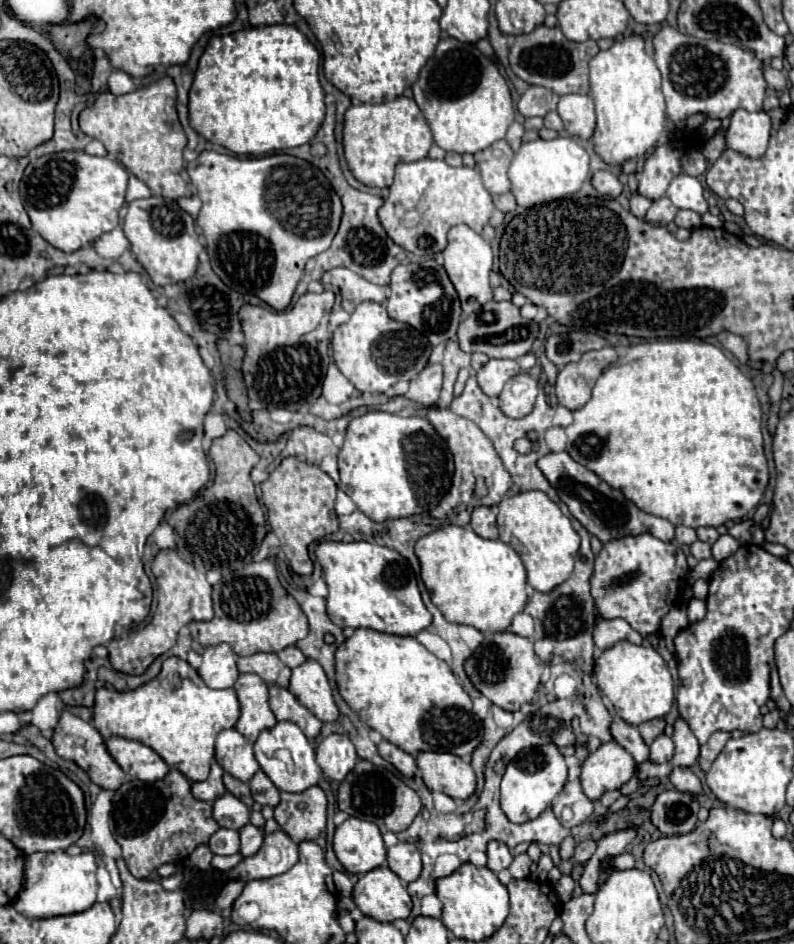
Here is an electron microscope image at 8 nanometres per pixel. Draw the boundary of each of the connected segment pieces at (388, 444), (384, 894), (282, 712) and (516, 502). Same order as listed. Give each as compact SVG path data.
M369 411L361 417L355 417L347 427L345 443L339 451L339 489L355 501L359 511L363 511L377 523L403 519L435 509L453 485L453 471L453 455L447 443L437 435L435 427L427 419L417 415L401 417L385 411Z
M377 867L359 877L353 887L353 901L363 915L381 923L407 919L411 913L411 897L389 867Z
M271 685L269 687L269 705L271 705L271 711L275 713L277 721L297 723L309 739L315 739L319 735L323 723L307 707L303 707L289 689Z
M523 491L513 497L505 497L497 507L499 539L511 545L523 559L523 565L527 569L527 583L535 591L543 593L561 585L561 581L565 581L573 571L581 543L581 537L573 529L569 517L565 517L559 505L553 503L543 491Z

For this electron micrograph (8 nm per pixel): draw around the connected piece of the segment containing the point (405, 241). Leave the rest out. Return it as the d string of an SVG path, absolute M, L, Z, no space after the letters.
M425 157L415 163L397 165L395 181L389 187L389 197L379 209L379 219L387 235L403 249L415 255L435 255L447 247L447 231L453 225L465 223L481 233L493 211L493 197L485 189L477 169L465 165L451 167L445 161Z

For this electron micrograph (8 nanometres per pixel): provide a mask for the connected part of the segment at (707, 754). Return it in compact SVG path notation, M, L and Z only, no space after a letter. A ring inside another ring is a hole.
M715 731L709 741L701 747L701 755L699 755L699 765L703 771L709 769L709 765L715 761L715 757L723 751L725 743L731 739L731 733L727 731Z

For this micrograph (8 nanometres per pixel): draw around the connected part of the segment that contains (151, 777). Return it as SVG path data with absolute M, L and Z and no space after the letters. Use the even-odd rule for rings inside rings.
M109 737L107 749L119 767L141 781L159 781L169 773L169 765L147 745L123 737Z

